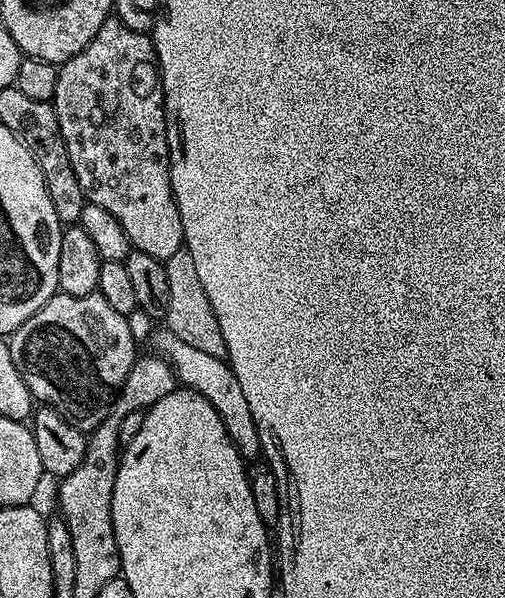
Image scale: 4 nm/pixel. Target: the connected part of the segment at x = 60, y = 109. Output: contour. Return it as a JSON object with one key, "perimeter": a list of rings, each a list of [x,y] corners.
{"perimeter":[[[109,18],[106,22],[102,22],[98,34],[94,34],[94,38],[81,52],[74,54],[74,58],[70,58],[65,64],[59,65],[58,86],[54,90],[54,98],[50,101],[58,114],[58,126],[66,142],[66,154],[70,154],[70,166],[74,166],[74,174],[78,178],[78,186],[82,186],[85,201],[94,206],[102,206],[102,210],[114,214],[114,218],[118,218],[118,226],[122,226],[126,234],[129,245],[135,251],[137,248],[142,255],[159,262],[165,262],[175,251],[184,248],[180,206],[172,201],[172,196],[168,196],[168,172],[164,172],[164,151],[167,148],[167,141],[163,135],[163,131],[166,130],[164,89],[165,85],[160,79],[160,68],[156,65],[156,48],[152,45],[151,35],[147,32],[135,32],[121,20]]]}

